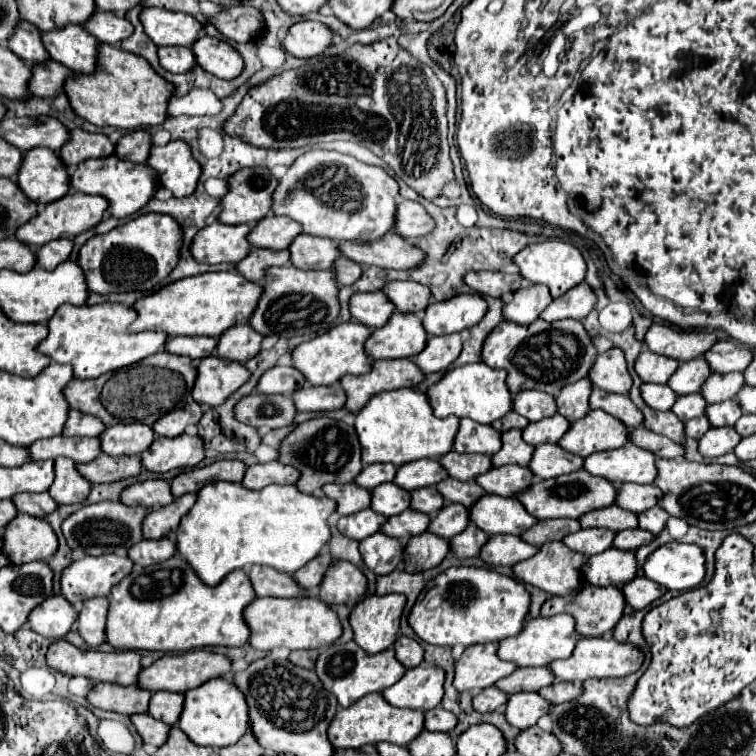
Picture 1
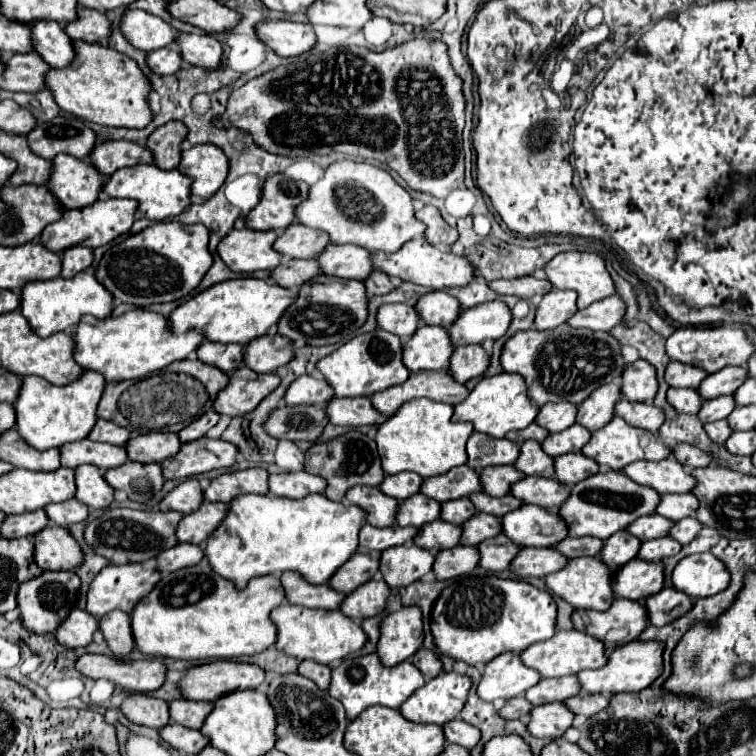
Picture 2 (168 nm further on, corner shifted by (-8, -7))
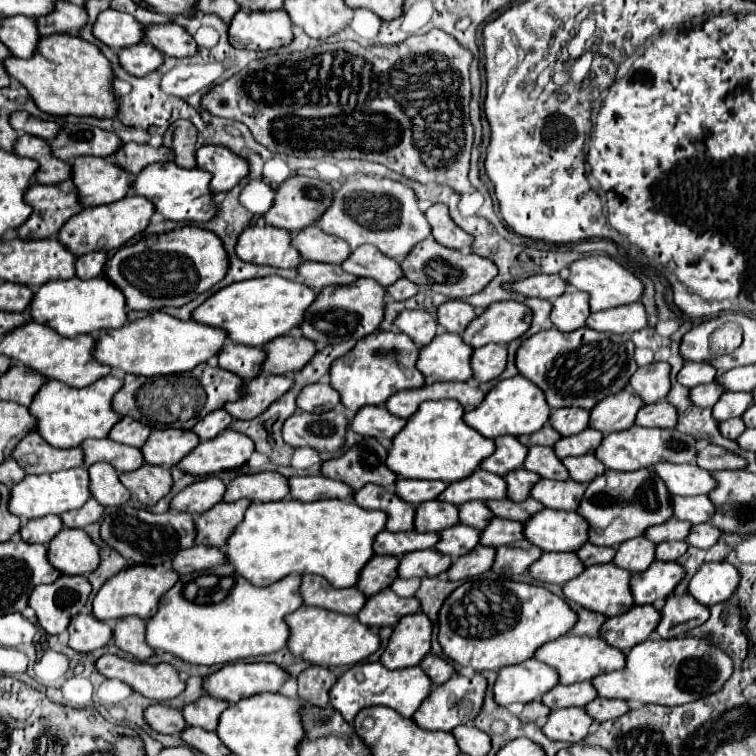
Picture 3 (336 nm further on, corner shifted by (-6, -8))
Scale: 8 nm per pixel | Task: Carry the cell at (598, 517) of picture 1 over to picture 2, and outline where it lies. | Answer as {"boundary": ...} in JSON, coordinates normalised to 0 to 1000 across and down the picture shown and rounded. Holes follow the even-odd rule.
{"boundary":[[[858,680],[853,685],[843,685],[843,690],[835,690],[827,701],[848,714],[864,714],[864,712],[882,709],[888,696],[890,696],[888,688],[882,688],[872,680]]]}

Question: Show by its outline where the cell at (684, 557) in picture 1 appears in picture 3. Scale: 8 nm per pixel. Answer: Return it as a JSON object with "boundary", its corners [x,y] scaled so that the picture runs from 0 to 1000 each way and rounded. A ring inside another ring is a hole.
{"boundary":[[[933,745],[911,769],[911,784],[933,803],[964,795],[978,776],[978,755],[962,745]]]}

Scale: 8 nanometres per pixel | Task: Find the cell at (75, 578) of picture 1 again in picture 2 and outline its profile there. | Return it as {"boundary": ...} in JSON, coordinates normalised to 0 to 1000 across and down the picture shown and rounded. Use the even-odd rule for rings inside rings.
{"boundary":[[[144,746],[139,749],[118,772],[115,783],[115,810],[123,815],[136,815],[147,807],[163,807],[173,810],[179,799],[202,780],[202,775],[210,770],[210,757],[208,754],[192,754],[187,746]]]}

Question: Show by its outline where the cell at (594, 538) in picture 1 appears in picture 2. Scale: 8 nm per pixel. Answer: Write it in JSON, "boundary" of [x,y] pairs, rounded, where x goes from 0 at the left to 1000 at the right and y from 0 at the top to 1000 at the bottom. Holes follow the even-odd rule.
{"boundary":[[[827,701],[811,706],[811,712],[803,712],[798,717],[798,725],[795,725],[795,741],[808,751],[808,757],[819,754],[827,743],[832,743],[835,738],[843,735],[843,728],[848,722],[848,714],[829,706]]]}

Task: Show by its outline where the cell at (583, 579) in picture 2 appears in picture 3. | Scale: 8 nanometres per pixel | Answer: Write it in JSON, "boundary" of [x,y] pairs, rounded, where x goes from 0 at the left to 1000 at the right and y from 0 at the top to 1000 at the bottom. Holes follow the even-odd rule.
{"boundary":[[[800,745],[800,747],[784,747],[784,750],[776,750],[771,755],[771,761],[755,766],[745,782],[750,787],[750,792],[771,800],[774,806],[779,808],[790,808],[800,816],[813,816],[813,813],[824,813],[829,811],[829,806],[835,806],[840,800],[837,795],[837,787],[835,787],[835,758],[821,753],[821,750],[813,750],[811,745]]]}

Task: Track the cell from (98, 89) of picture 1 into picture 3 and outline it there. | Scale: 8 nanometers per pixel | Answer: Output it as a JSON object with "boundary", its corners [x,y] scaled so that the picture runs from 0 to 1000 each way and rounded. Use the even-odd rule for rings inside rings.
{"boundary":[[[62,46],[52,52],[52,67],[46,67],[41,78],[12,75],[4,86],[7,94],[38,120],[46,139],[65,152],[149,155],[155,149],[155,134],[147,123],[147,83],[123,57],[99,46]]]}

